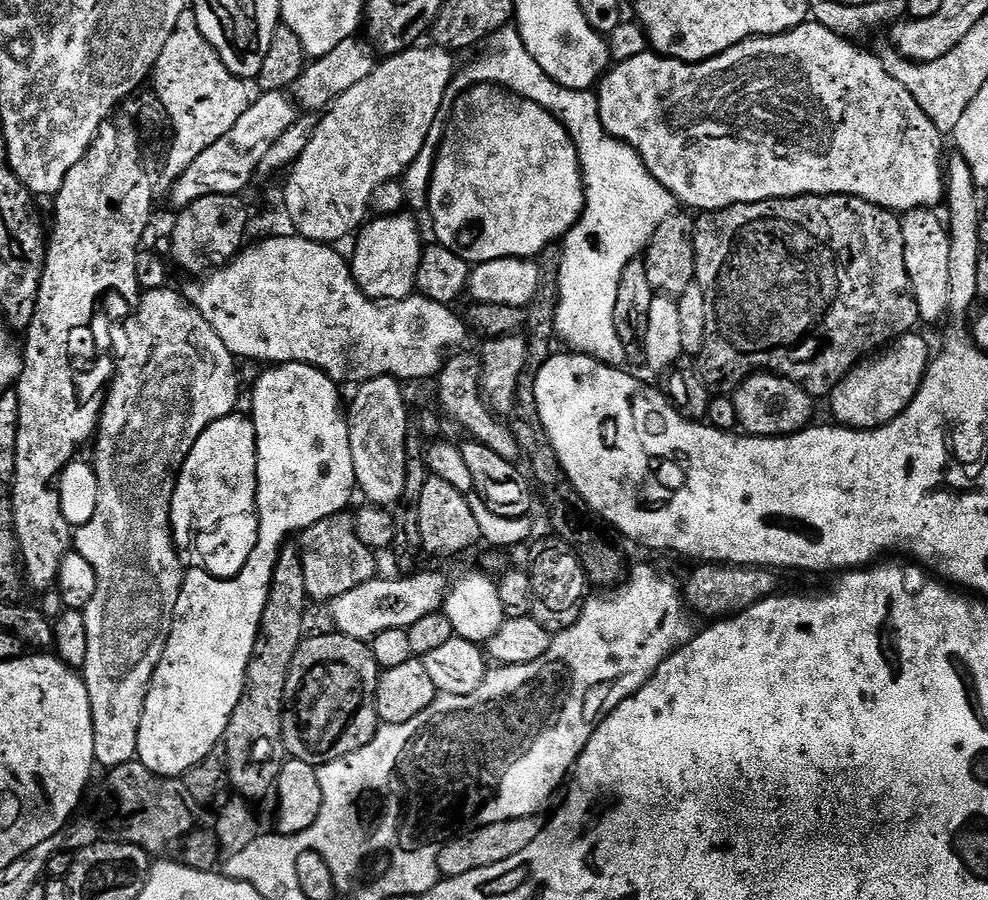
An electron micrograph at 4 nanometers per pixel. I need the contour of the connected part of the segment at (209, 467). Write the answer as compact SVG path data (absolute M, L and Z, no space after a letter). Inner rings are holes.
M233 414L222 418L218 422L214 422L200 435L198 442L194 442L194 450L190 450L190 454L186 458L186 462L180 471L180 477L176 479L176 489L174 490L172 509L170 510L172 537L176 543L176 550L180 554L181 565L187 566L188 568L200 568L203 572L209 572L210 575L216 576L219 580L229 580L237 576L242 570L242 566L246 566L246 558L250 558L250 554L258 542L258 522L260 521L260 517L256 514L256 479L258 478L256 431L254 430L251 419L249 419L247 415L240 415L241 414Z

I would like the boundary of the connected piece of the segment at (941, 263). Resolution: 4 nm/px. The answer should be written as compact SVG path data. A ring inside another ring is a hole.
M916 208L903 213L904 253L906 270L910 274L912 293L918 302L918 314L926 325L940 320L950 312L950 242L952 237L945 221L936 217L935 211Z

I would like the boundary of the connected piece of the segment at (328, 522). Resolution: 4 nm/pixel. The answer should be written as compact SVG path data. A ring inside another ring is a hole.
M340 516L322 518L322 522L314 522L306 531L299 533L298 547L309 601L331 602L346 594L346 590L354 590L354 586L362 586L377 579L377 553L364 545L353 530L349 531L347 527L344 529L340 522L342 522ZM347 536L348 544L344 544Z

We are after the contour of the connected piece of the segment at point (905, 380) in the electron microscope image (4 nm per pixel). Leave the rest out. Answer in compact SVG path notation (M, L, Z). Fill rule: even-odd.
M916 335L899 336L879 354L852 368L850 374L846 374L846 378L842 378L838 386L834 386L830 403L832 416L836 419L833 421L837 425L857 430L881 428L904 413L906 406L910 406L910 402L918 394L930 363L928 344Z

